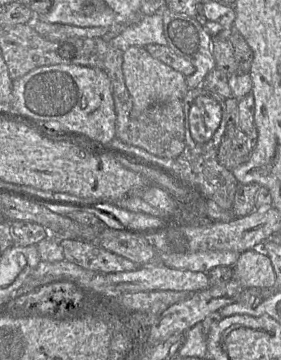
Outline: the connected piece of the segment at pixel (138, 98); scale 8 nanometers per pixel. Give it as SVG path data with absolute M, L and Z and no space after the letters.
M130 46L123 51L122 71L126 88L133 100L131 118L139 117L145 110L155 104L182 100L189 90L186 76L172 69L160 60L152 57L144 47Z

